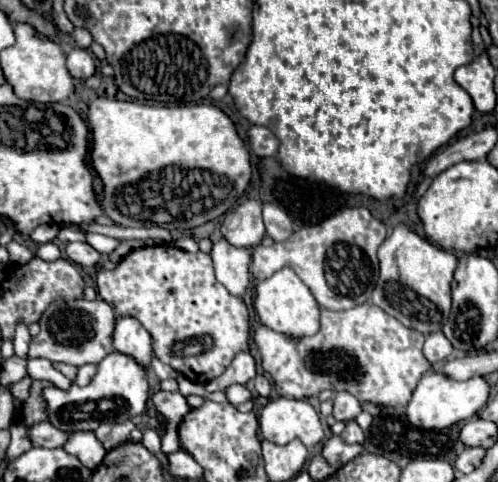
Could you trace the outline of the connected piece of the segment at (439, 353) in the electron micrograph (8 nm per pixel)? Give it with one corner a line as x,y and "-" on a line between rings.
434,332
434,334
426,336
424,356
426,356
426,360
430,364
436,364
436,362
446,360
452,352
454,352
454,348
452,348
452,344
446,340
446,336
442,332

